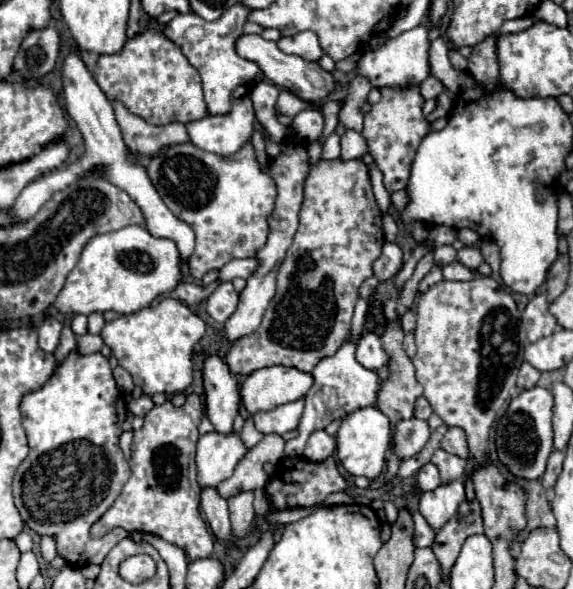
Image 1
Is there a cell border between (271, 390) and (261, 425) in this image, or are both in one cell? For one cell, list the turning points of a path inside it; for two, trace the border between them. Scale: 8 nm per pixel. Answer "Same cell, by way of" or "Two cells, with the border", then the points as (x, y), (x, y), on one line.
Two cells, with the border (251, 417), (254, 416), (256, 413), (272, 411), (272, 409), (276, 409), (276, 407), (284, 405), (284, 403), (291, 403), (292, 401), (303, 399)

